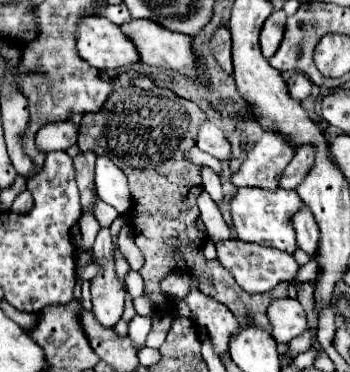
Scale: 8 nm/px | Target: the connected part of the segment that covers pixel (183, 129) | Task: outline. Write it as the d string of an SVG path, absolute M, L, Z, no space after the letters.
M141 88L111 94L109 102L103 104L99 112L83 114L81 120L79 150L93 150L95 154L109 156L129 178L135 210L131 226L135 244L145 258L139 272L145 280L145 294L149 294L163 312L173 310L159 290L159 282L169 272L186 270L205 279L205 272L211 272L213 268L213 261L205 260L201 254L205 236L195 226L195 218L199 216L195 200L203 192L199 166L183 156L183 152L195 144L195 132L203 120L205 114L201 108L175 92L167 92L165 96Z

